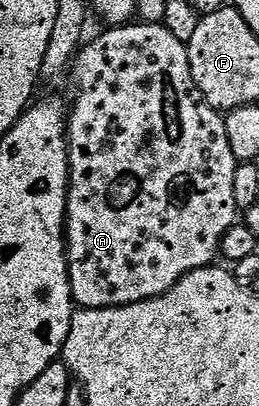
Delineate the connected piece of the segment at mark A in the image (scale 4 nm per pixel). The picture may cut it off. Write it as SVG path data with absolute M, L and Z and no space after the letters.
M130 23L104 30L94 41L86 40L77 50L71 62L71 77L77 84L77 98L67 113L67 132L69 134L69 198L65 208L65 247L69 254L69 278L74 302L82 309L106 309L155 299L179 279L191 271L210 268L213 260L218 260L223 243L223 235L232 225L238 224L239 210L235 203L235 171L238 161L231 142L227 139L224 116L212 109L207 99L199 91L191 75L189 50L168 30L164 23Z

